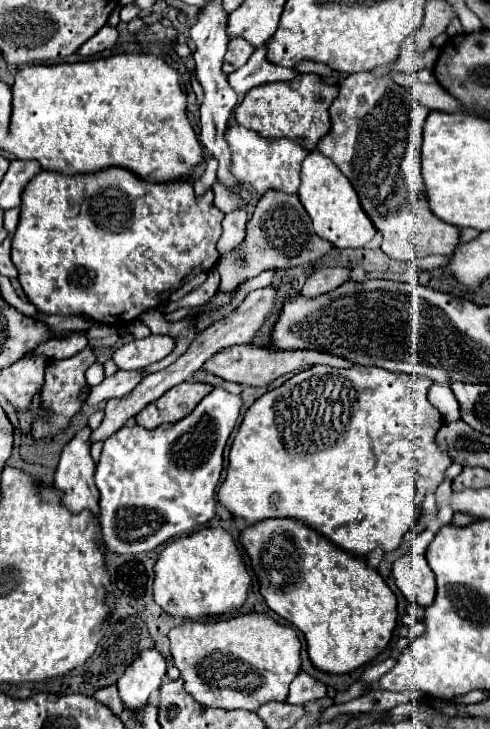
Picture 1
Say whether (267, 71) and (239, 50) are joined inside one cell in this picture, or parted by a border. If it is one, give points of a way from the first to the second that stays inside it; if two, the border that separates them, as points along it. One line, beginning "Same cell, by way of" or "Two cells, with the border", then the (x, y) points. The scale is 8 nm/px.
Two cells, with the border (227, 75), (244, 66), (251, 57), (251, 54), (253, 54), (254, 49)

